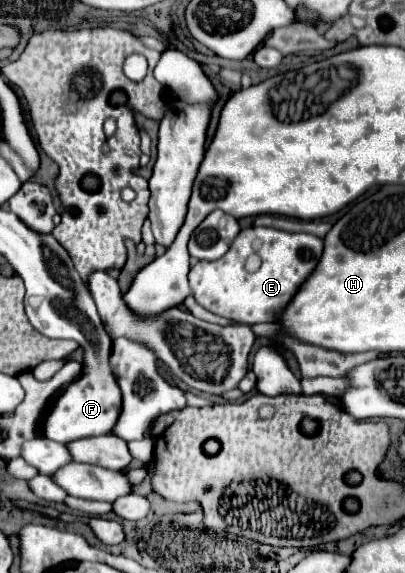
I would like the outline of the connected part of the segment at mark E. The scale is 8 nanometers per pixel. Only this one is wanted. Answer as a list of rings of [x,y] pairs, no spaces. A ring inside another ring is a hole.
[[[270,227],[242,229],[224,257],[220,257],[218,261],[200,261],[190,269],[190,287],[192,287],[194,299],[204,309],[208,309],[208,311],[212,311],[216,315],[228,317],[228,319],[232,319],[236,323],[246,323],[246,325],[274,323],[278,319],[278,315],[282,313],[282,309],[286,309],[286,305],[292,301],[292,297],[296,295],[300,285],[316,269],[316,265],[318,265],[318,261],[322,257],[322,249],[324,249],[324,241],[320,237],[316,237],[316,235],[310,235],[310,233],[288,233],[288,231],[270,229]],[[252,253],[260,255],[262,265],[260,265],[258,271],[248,273],[244,269],[244,265],[246,265],[246,259]]]

